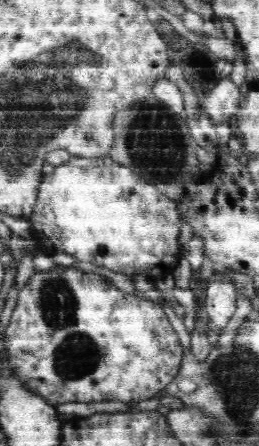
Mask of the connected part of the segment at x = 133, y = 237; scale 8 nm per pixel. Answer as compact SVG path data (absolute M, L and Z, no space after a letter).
M108 154L99 157L75 155L69 162L56 166L52 173L44 174L36 205L28 218L37 243L54 252L67 253L79 262L89 262L123 275L141 274L153 280L173 270L175 262L182 258L177 203L165 197L155 184L141 180L141 176L131 170Z

